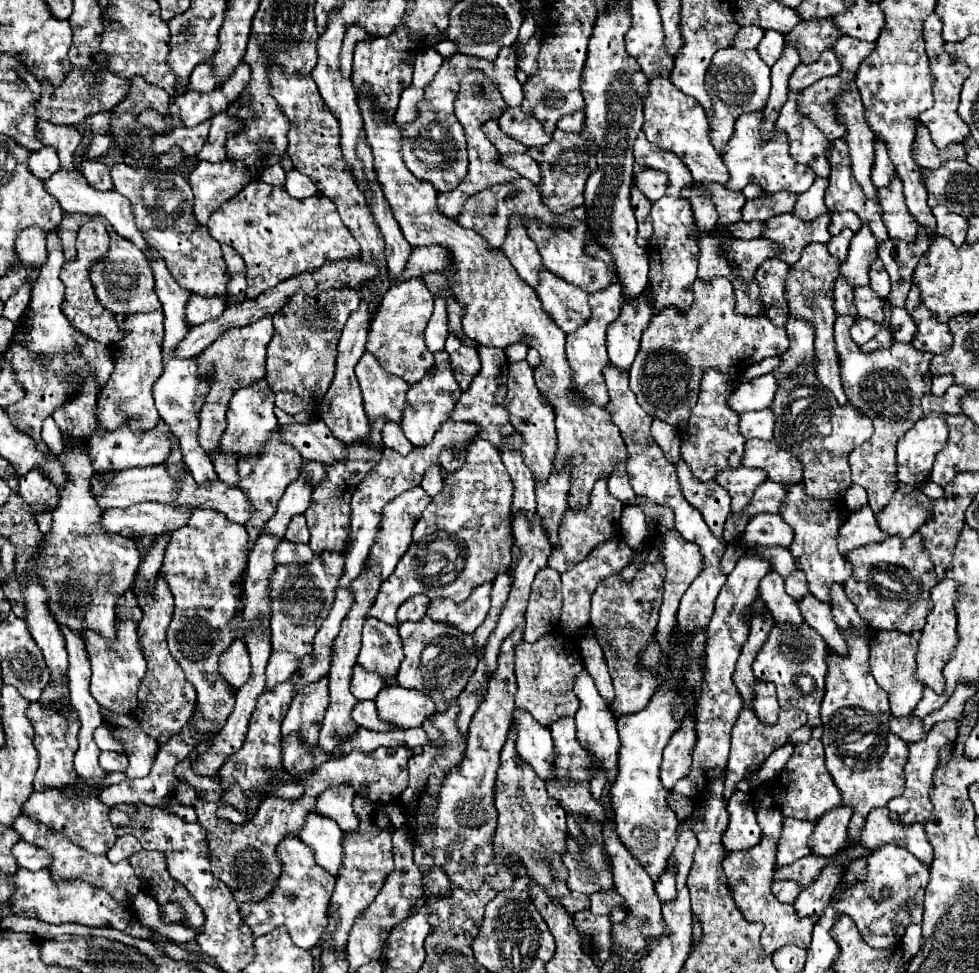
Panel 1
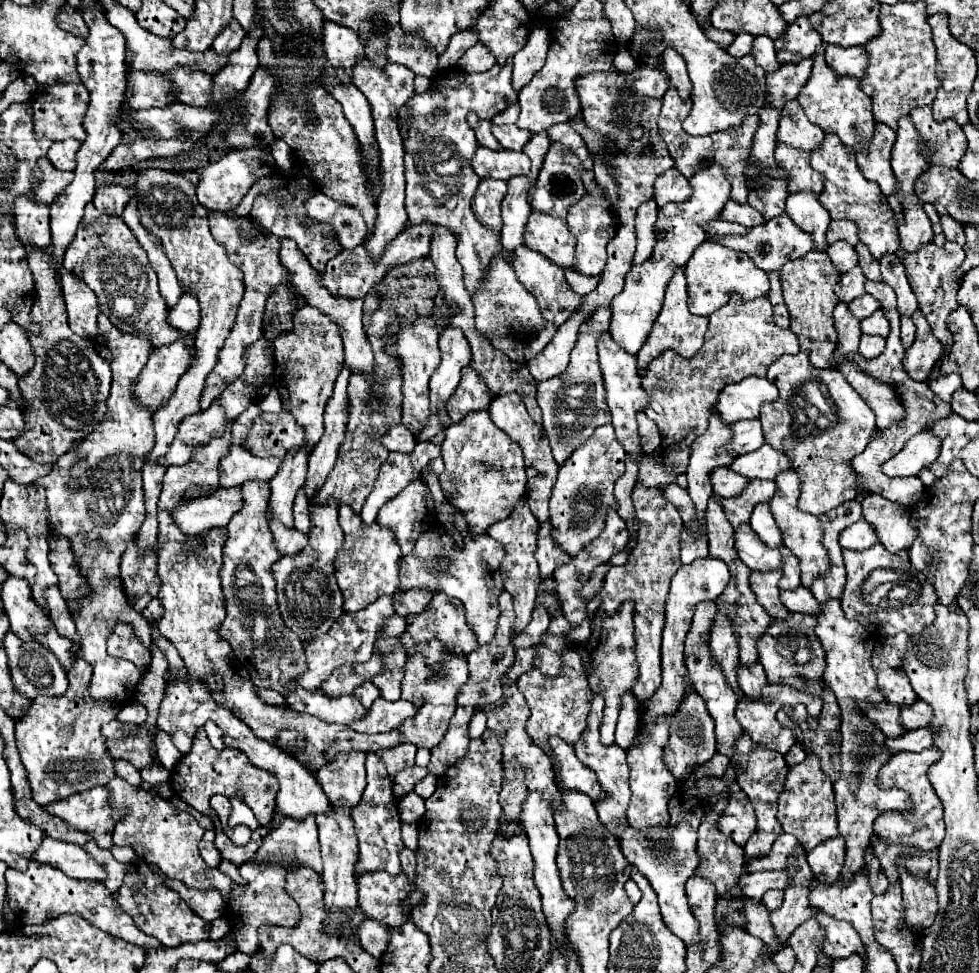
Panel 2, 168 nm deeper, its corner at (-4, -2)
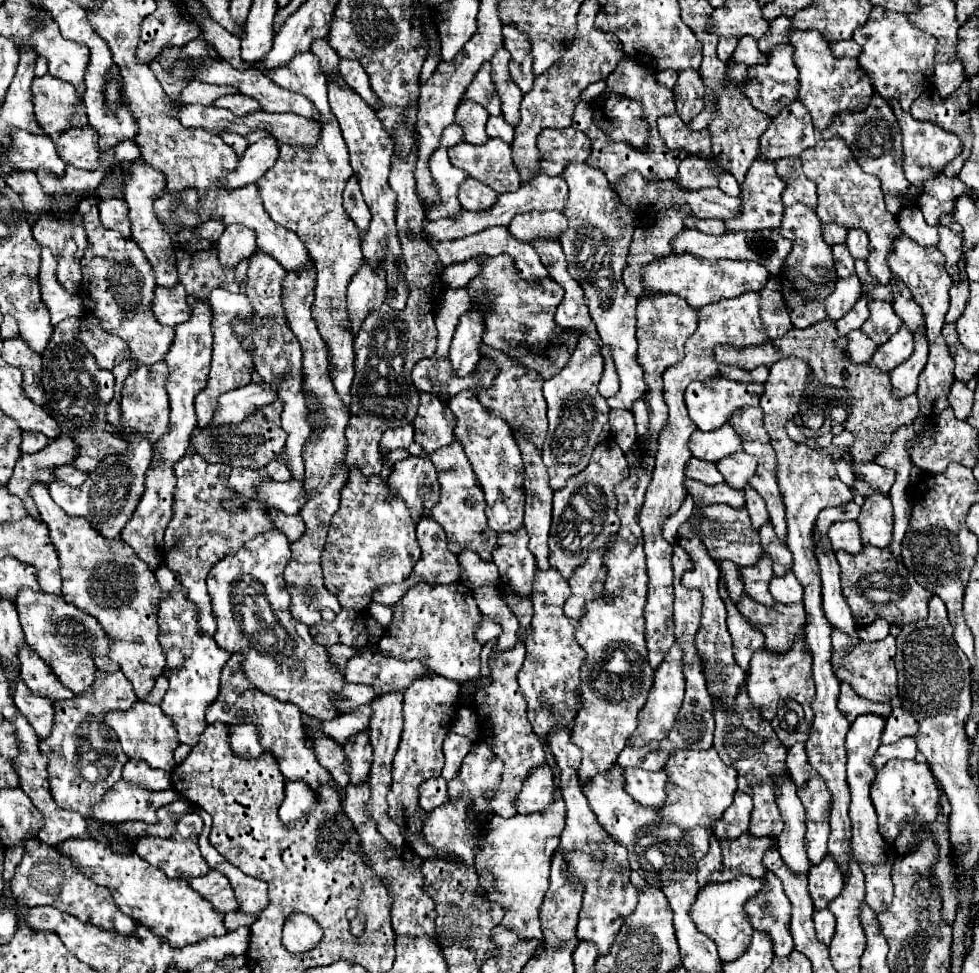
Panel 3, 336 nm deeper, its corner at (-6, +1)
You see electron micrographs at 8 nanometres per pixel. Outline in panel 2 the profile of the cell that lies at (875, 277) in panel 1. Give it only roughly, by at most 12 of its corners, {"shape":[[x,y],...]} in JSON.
{"shape":[[857,244],[857,256],[865,278],[881,280],[879,262],[865,244]]}

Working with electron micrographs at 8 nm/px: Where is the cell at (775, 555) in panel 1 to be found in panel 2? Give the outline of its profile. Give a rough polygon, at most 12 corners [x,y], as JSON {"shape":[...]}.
{"shape":[[751,526],[735,530],[735,550],[751,570],[781,568],[777,548],[765,546]]}

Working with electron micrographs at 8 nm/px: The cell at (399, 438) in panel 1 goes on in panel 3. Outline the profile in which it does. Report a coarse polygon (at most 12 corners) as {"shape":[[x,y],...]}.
{"shape":[[413,425],[387,429],[381,437],[385,451],[407,449],[415,435]]}

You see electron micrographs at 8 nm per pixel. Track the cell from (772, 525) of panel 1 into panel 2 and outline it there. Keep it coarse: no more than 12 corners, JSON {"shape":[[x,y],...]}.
{"shape":[[769,504],[753,508],[749,520],[753,532],[769,548],[781,546]]}

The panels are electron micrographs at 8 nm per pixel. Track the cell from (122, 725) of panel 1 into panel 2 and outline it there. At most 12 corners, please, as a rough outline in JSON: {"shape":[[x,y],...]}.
{"shape":[[163,766],[141,770],[141,778],[149,784],[165,784],[169,770]]}

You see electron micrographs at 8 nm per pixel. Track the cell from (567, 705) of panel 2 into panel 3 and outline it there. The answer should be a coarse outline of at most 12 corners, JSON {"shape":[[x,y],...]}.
{"shape":[[567,727],[545,735],[567,805],[559,849],[583,887],[577,937],[607,955],[637,907],[627,849],[579,787]]}

